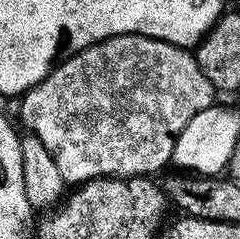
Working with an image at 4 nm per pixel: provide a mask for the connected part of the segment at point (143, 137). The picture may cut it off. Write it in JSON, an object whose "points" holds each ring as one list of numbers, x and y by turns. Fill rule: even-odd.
{"points":[[119,34,110,36,101,42,95,42,85,50,78,51,77,54,68,54,59,64,53,66,52,71,42,79,37,86,31,86,25,90,20,102,20,118,24,121,24,130,33,134,46,144,46,152,54,156,54,164,58,164,58,172,62,172,62,180,69,187,75,188,81,182,89,182,95,178,134,178,137,176,156,176,156,173,164,165,172,162,172,153,174,152,175,140,186,124,194,119,198,112,202,112,207,106,213,105,214,91,210,80,198,68,195,53,191,49,183,46,175,46,169,42,163,42,150,36,141,34]]}

